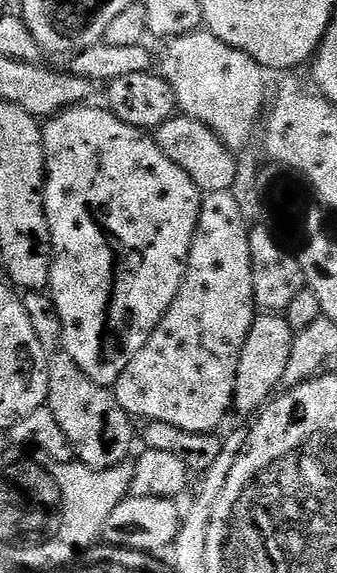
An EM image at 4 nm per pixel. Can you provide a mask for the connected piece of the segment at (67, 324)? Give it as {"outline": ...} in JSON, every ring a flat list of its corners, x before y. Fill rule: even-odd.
{"outline":[[81,104,71,106,69,110,63,110,61,114,55,114,54,117,47,119,43,123,42,133,44,136,44,169,46,171,46,181,44,184,44,211,46,220,50,228,52,237,52,261,48,274,48,286,52,289,52,302,54,314,60,317,60,334,64,337,63,353,69,354,94,380,99,386,115,387,118,376,126,372,130,360,142,352,142,344,150,340,150,336,158,328,160,321,166,316,170,304,178,296,178,288,184,279,184,273,188,267,188,257,190,248,194,240,194,232,198,228,198,216,200,215,200,204,202,201,202,191,158,148,155,137,151,133,134,128,130,124,122,124,118,116,114,116,103,105,92,106,93,104]]}

